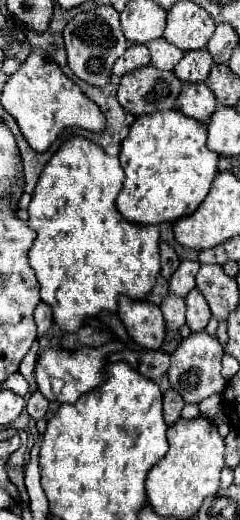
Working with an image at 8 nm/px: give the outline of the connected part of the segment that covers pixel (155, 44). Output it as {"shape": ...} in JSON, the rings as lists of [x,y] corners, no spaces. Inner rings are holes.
{"shape":[[[156,39],[146,45],[150,49],[150,65],[162,71],[172,71],[176,63],[182,59],[184,51],[180,51],[176,45],[170,45],[166,39]]]}

